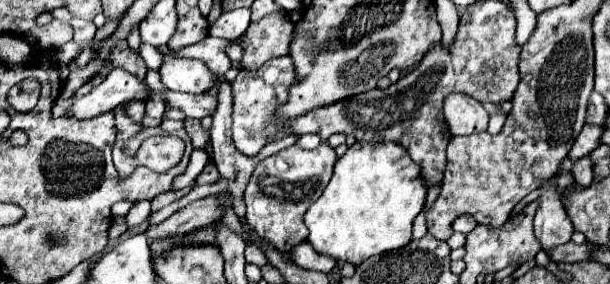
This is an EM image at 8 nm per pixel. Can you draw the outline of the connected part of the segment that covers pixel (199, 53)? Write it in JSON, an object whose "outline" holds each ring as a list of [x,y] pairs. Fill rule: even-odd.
{"outline":[[[243,35],[229,41],[229,39],[217,39],[217,37],[205,37],[203,41],[195,43],[195,45],[189,45],[181,51],[169,51],[167,45],[159,47],[161,53],[167,53],[167,55],[173,55],[173,57],[189,57],[189,59],[201,59],[211,73],[215,73],[217,77],[225,75],[225,71],[231,67],[231,59],[227,57],[225,49],[229,45],[241,45],[243,41]]]}

